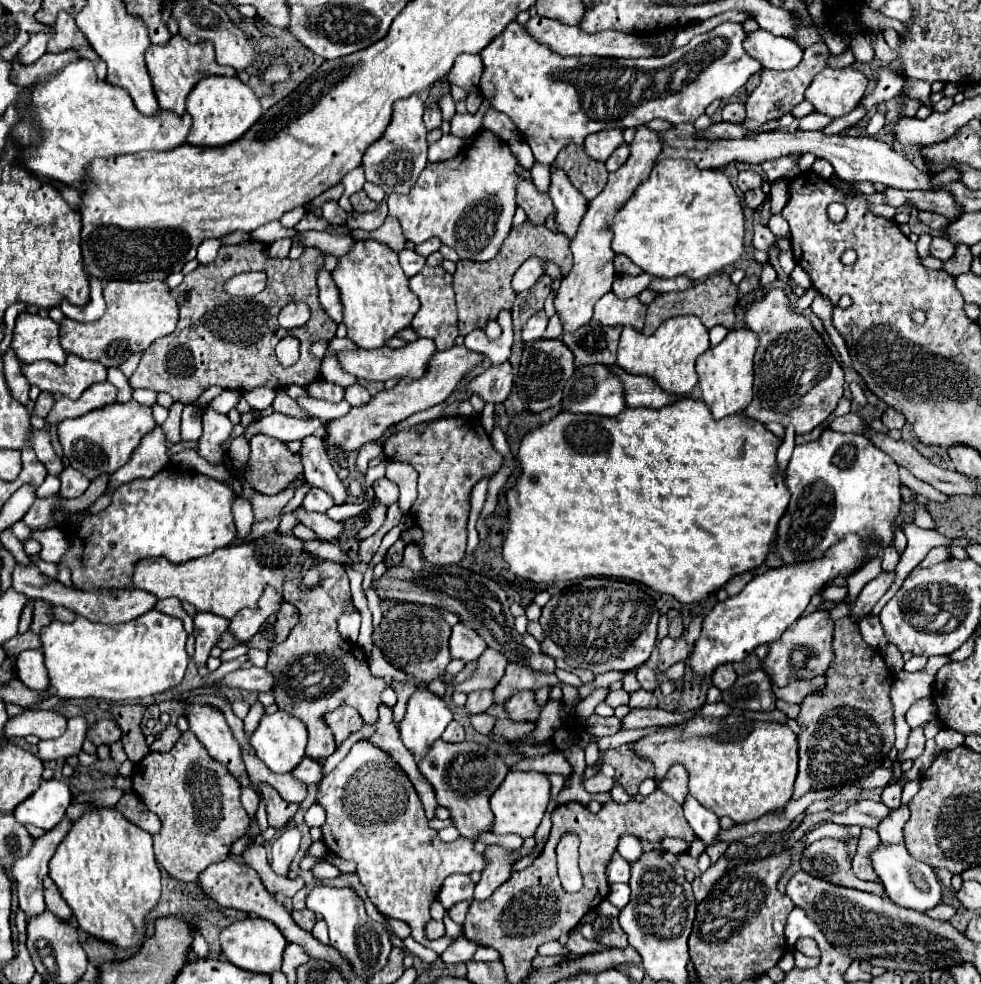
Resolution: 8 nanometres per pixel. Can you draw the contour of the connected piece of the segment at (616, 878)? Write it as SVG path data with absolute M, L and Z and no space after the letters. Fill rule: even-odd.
M618 852L608 864L608 878L610 882L624 882L624 884L630 880L630 864Z

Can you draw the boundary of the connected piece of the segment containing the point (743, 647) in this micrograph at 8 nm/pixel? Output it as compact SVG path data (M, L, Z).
M850 534L850 538L842 538L838 546L826 550L826 558L818 558L818 562L802 562L802 566L780 566L760 572L740 594L716 604L716 608L704 618L702 634L694 644L690 660L696 680L710 674L710 670L720 664L742 660L760 644L778 640L782 632L804 614L814 594L820 594L822 588L838 578L838 574L846 574L848 578L866 562L868 558L862 558L862 538L854 538L854 534Z

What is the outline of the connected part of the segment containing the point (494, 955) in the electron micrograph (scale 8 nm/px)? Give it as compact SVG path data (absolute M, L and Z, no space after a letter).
M478 946L477 951L471 960L482 961L482 962L492 962L500 959L499 953L493 948L486 946Z

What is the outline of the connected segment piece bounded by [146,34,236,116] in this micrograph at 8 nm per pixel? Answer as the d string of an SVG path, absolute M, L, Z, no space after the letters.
M180 34L172 36L166 46L152 44L146 52L146 64L148 64L148 72L152 78L160 108L170 110L178 116L182 116L182 112L186 112L186 96L198 84L198 80L202 80L206 76L214 76L214 74L220 74L220 76L234 76L236 74L234 68L226 68L226 66L216 64L214 48L210 42L190 44Z

